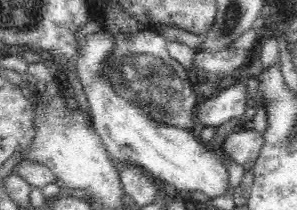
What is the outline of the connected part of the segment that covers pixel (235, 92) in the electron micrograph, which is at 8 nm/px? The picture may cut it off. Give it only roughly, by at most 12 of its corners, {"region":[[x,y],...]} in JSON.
{"region":[[237,82],[198,106],[197,126],[219,127],[247,109]]}

